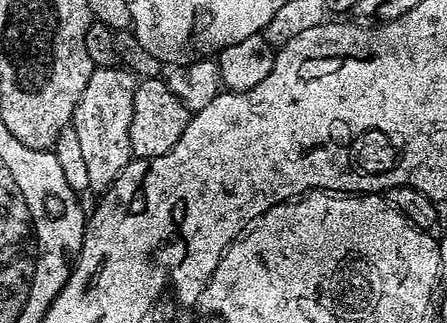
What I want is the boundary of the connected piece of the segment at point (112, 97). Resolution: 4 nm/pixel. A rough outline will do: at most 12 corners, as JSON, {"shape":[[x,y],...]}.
{"shape":[[97,67],[72,114],[88,191],[103,193],[134,156],[138,79]]}

